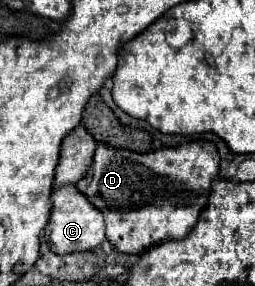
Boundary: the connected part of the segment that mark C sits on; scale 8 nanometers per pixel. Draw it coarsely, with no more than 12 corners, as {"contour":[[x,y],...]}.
{"contour":[[77,186],[55,188],[45,228],[55,254],[95,250],[103,214]]}

